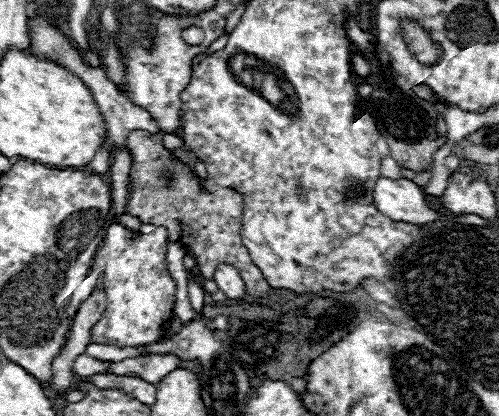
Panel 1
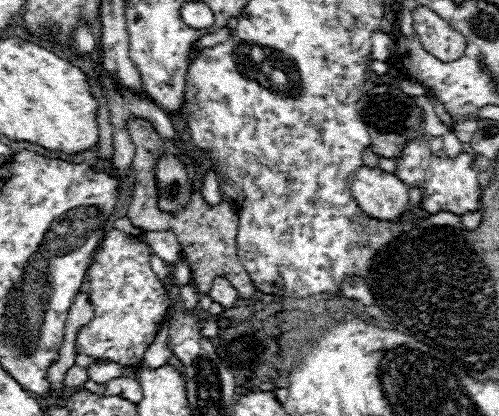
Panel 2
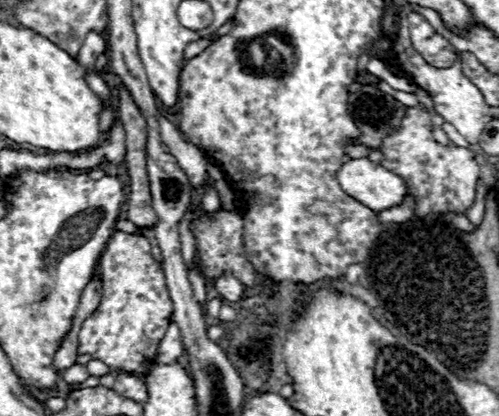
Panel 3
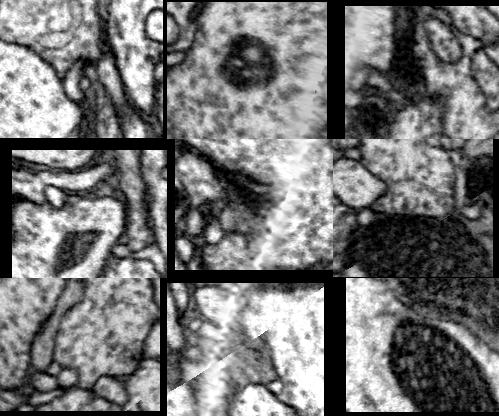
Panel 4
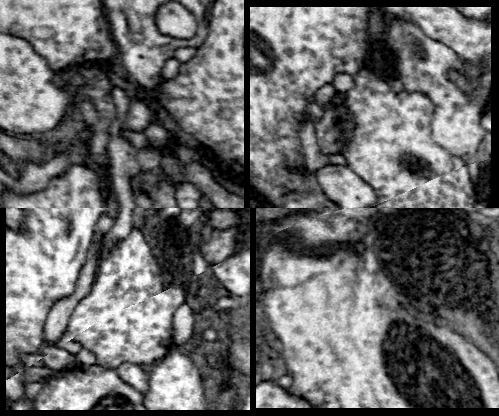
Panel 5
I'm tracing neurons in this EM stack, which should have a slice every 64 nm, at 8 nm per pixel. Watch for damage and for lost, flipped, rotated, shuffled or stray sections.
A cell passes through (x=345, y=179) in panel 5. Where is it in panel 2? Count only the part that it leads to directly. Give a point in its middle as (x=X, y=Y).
(x=384, y=197)

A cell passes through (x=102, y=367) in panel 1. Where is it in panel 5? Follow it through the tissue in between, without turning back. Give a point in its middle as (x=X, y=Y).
(x=56, y=359)

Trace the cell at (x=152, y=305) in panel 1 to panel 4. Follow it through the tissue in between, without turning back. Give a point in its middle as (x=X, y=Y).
(x=105, y=335)

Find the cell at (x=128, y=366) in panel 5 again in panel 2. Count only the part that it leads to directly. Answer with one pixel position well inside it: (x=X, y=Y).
(x=130, y=390)

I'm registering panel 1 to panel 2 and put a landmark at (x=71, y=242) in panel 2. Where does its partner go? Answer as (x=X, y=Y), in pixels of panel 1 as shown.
(x=76, y=242)

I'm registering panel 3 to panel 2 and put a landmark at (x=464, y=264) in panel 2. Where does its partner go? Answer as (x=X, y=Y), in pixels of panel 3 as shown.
(x=460, y=266)

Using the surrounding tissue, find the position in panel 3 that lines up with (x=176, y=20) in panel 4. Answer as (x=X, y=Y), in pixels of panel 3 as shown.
(x=209, y=4)

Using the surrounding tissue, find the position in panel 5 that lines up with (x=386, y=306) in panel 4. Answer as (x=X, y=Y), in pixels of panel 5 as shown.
(x=381, y=308)

